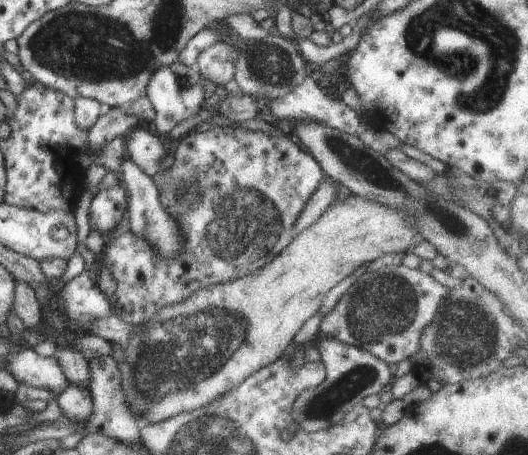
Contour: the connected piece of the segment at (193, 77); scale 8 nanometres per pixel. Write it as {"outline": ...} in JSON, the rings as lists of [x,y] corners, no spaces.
{"outline":[[[179,61],[161,66],[154,71],[146,87],[146,95],[157,113],[154,122],[159,133],[169,133],[183,119],[191,117],[203,108],[206,100],[202,81],[203,77],[195,67]]]}

